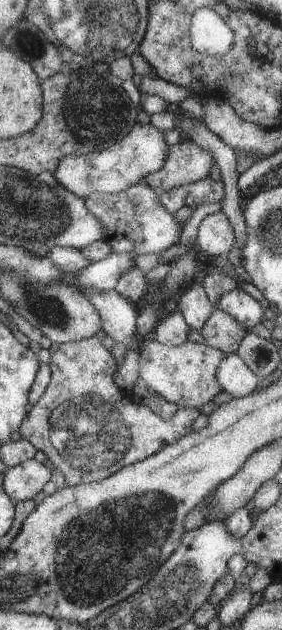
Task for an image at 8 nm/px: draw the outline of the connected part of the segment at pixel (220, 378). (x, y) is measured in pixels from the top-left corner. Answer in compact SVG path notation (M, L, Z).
M228 354L217 366L216 380L233 398L242 398L258 387L258 377L235 354Z

